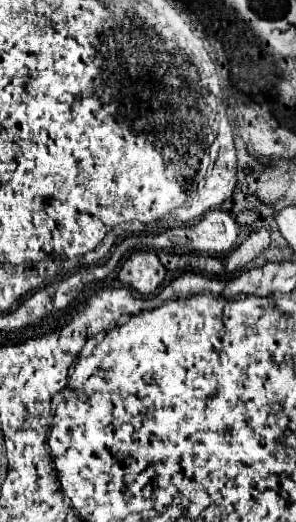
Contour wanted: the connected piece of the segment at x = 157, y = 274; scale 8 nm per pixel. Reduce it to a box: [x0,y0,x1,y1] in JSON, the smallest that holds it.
[119,250,167,296]

